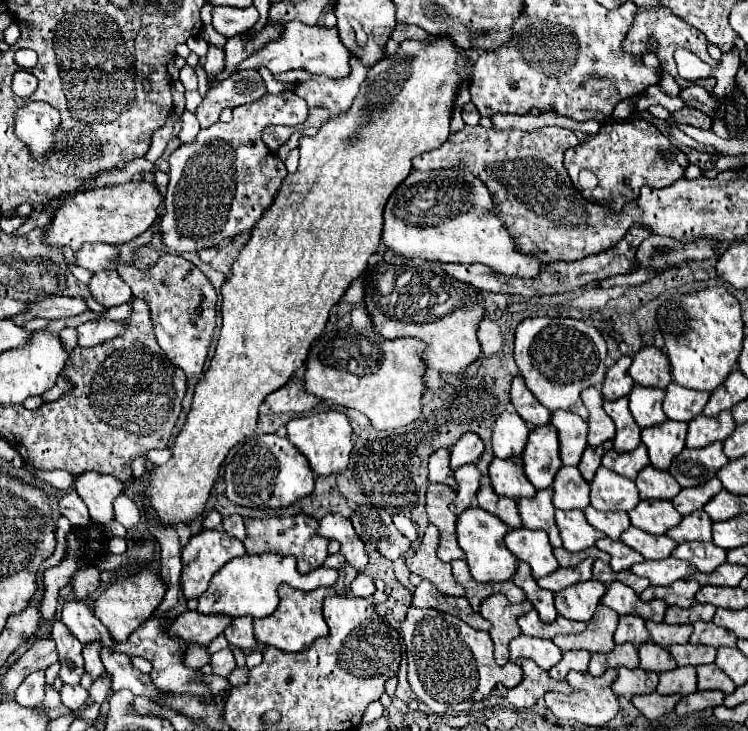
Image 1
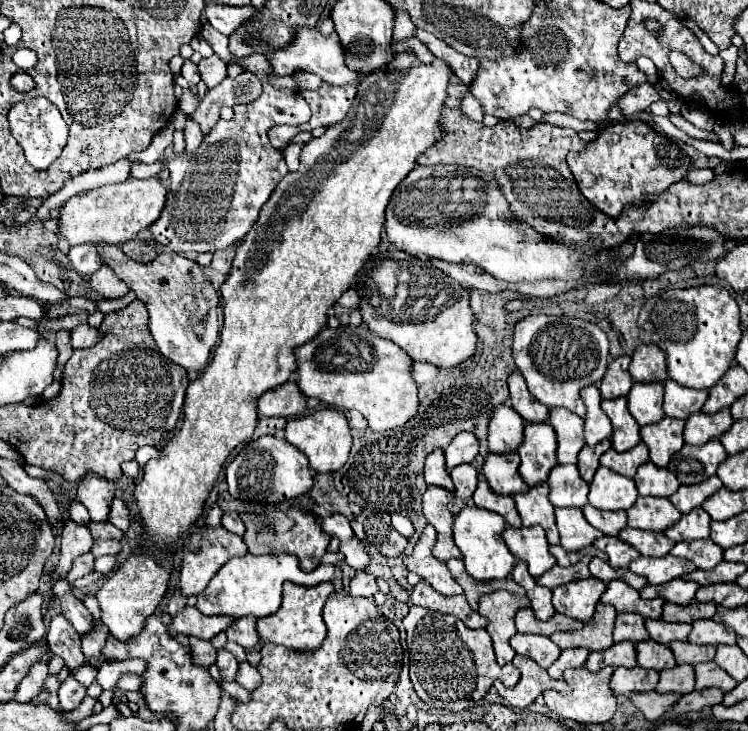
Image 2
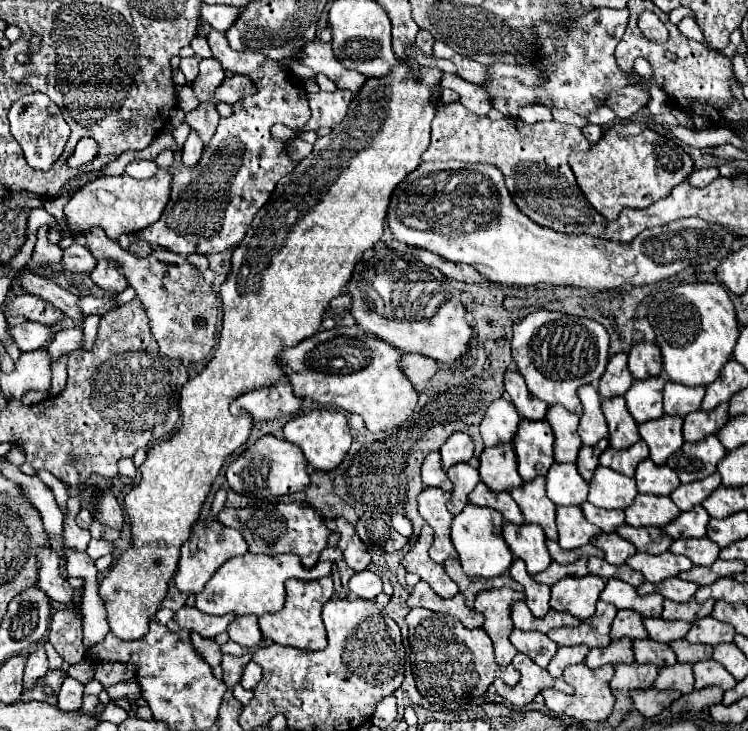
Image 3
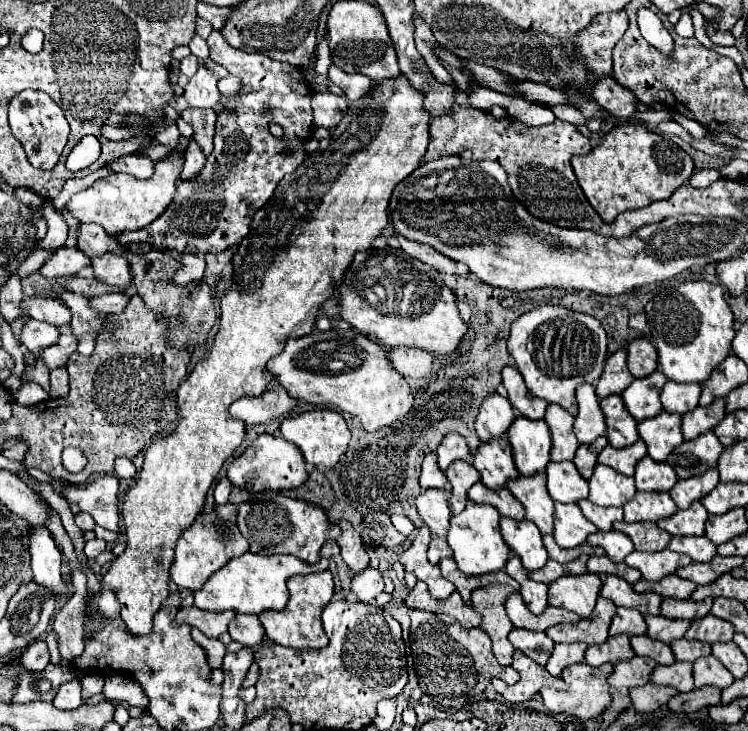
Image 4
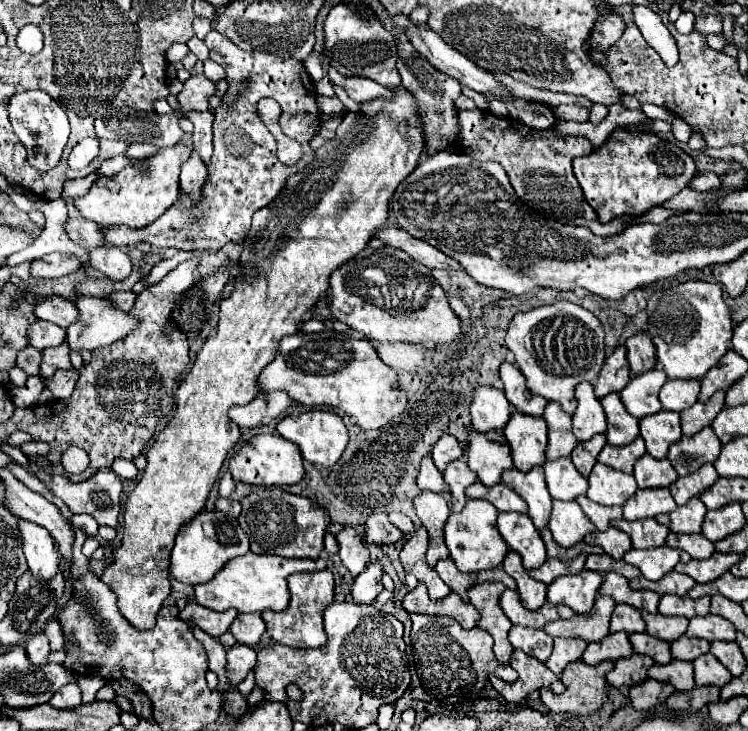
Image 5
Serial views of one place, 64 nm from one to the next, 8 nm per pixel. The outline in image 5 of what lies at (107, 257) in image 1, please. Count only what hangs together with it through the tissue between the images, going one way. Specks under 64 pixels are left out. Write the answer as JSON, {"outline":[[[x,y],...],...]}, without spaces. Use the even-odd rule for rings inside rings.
{"outline":[[[66,252],[48,254],[46,260],[36,260],[32,264],[32,276],[36,278],[60,278],[82,268],[82,262]]]}

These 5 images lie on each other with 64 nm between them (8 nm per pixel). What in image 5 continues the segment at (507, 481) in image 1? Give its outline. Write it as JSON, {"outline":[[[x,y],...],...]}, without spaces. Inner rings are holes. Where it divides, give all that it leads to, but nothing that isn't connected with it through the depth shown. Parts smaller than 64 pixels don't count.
{"outline":[[[470,432],[468,466],[478,474],[478,480],[486,486],[496,486],[504,470],[512,470],[512,456],[508,440],[502,432]]]}

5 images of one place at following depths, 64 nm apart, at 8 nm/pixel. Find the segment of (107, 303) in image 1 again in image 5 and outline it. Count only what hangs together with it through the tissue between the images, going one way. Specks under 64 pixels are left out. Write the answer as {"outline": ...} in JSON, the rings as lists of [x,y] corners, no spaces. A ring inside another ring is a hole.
{"outline":[[[102,246],[102,250],[94,250],[94,254],[90,254],[90,266],[112,282],[122,282],[132,272],[130,258],[116,246]]]}

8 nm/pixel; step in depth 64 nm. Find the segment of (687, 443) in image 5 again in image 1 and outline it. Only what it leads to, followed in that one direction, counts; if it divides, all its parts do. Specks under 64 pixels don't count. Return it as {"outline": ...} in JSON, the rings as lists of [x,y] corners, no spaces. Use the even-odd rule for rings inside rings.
{"outline":[[[714,442],[714,446],[708,446],[706,450],[684,448],[682,454],[674,458],[668,472],[678,480],[682,488],[692,488],[702,486],[704,482],[714,478],[724,464],[728,464],[728,458],[722,450],[722,444]]]}

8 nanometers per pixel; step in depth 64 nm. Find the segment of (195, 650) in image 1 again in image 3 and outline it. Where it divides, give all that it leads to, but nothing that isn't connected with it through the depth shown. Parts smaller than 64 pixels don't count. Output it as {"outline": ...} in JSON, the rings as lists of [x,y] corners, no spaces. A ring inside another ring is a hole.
{"outline":[[[192,634],[192,646],[210,666],[220,664],[220,646],[214,640],[204,640],[200,634]]]}

